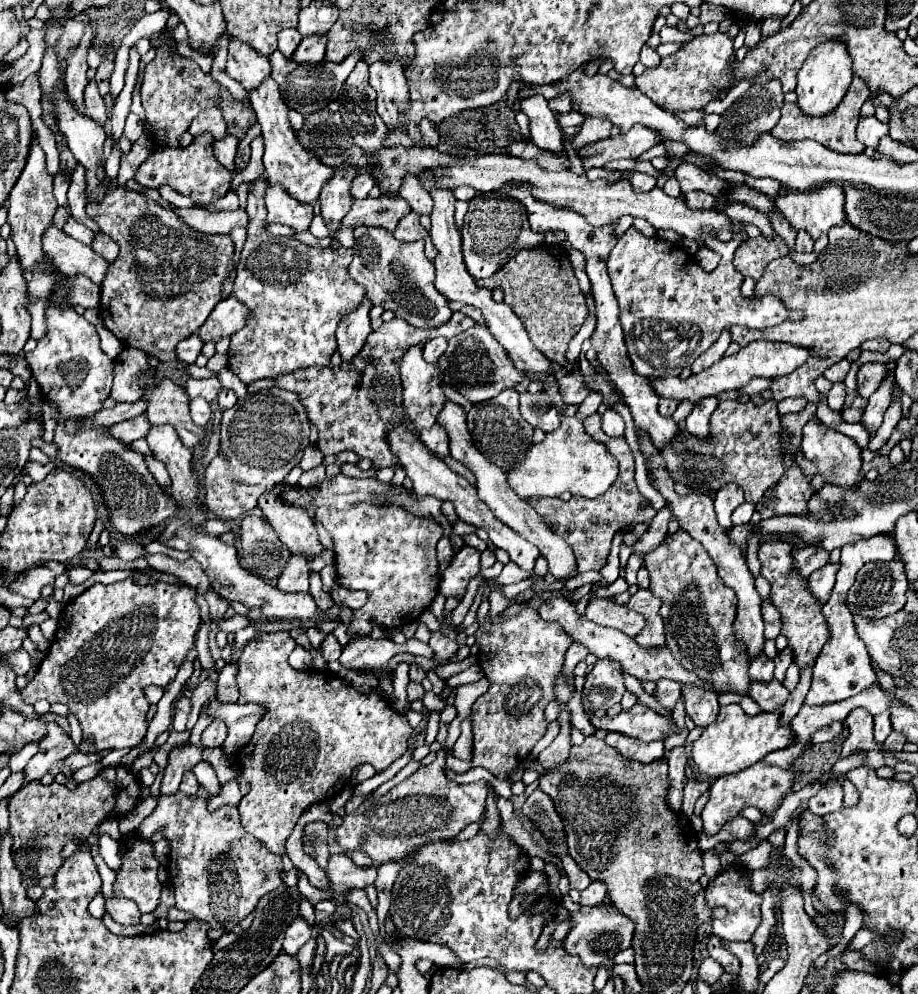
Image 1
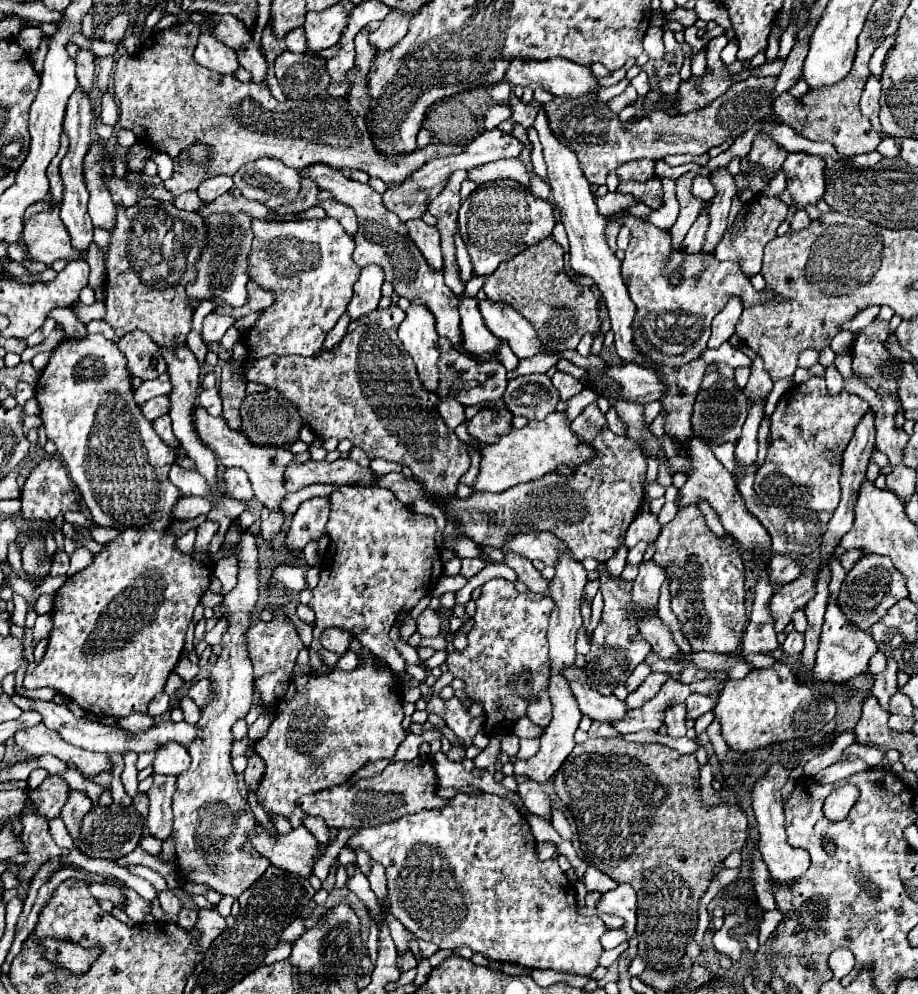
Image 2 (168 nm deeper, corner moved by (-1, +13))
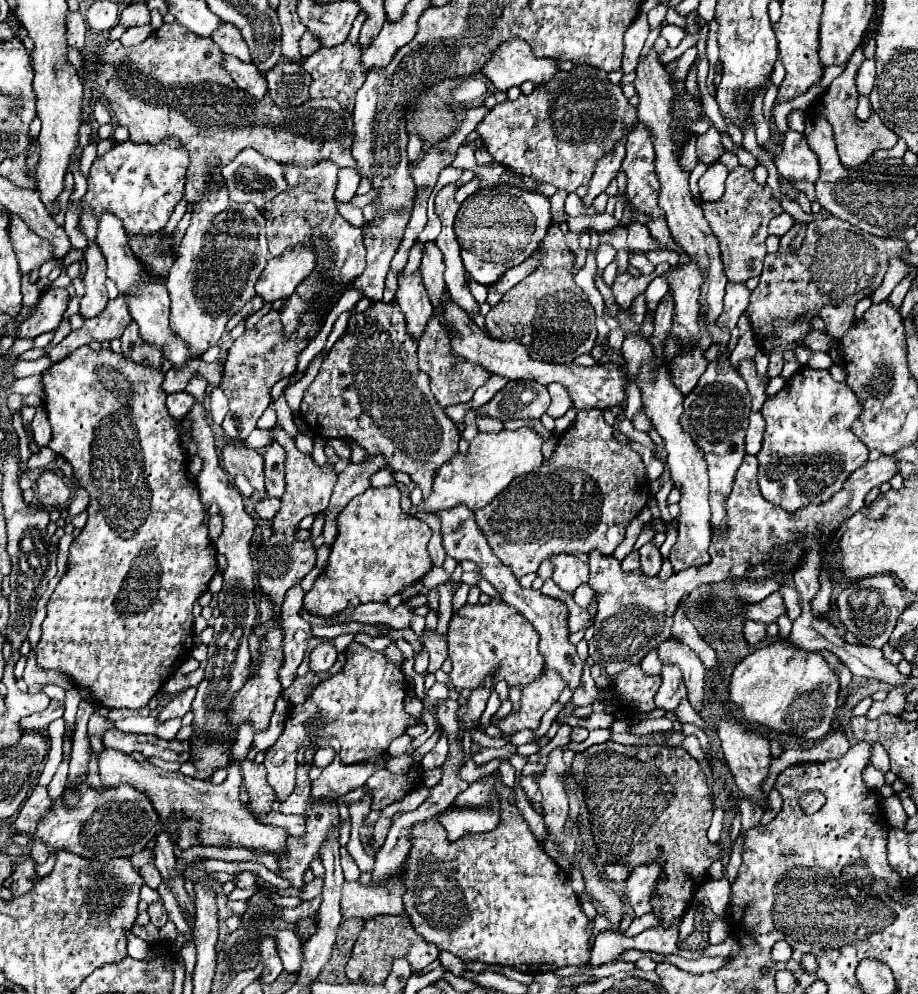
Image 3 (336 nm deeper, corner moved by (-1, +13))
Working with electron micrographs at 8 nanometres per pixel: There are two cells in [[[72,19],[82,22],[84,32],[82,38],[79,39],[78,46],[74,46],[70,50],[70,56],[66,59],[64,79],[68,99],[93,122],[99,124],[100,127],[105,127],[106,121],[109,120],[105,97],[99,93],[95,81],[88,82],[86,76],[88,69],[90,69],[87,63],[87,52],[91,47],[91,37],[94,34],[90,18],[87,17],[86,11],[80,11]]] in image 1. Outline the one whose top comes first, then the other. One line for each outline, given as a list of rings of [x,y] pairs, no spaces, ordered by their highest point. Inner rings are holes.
[[[86,11],[78,12],[72,19],[82,22],[84,32],[82,38],[79,39],[78,46],[74,46],[70,50],[70,56],[66,59],[67,65],[66,70],[64,70],[64,79],[67,86],[68,99],[77,106],[80,112],[86,114],[84,92],[88,85],[86,73],[90,69],[87,63],[87,52],[89,47],[91,47],[91,37],[93,37],[94,32]]]
[[[95,81],[88,82],[84,92],[86,115],[100,127],[105,127],[106,121],[109,120],[109,110],[106,108],[104,99],[105,97],[99,93]]]

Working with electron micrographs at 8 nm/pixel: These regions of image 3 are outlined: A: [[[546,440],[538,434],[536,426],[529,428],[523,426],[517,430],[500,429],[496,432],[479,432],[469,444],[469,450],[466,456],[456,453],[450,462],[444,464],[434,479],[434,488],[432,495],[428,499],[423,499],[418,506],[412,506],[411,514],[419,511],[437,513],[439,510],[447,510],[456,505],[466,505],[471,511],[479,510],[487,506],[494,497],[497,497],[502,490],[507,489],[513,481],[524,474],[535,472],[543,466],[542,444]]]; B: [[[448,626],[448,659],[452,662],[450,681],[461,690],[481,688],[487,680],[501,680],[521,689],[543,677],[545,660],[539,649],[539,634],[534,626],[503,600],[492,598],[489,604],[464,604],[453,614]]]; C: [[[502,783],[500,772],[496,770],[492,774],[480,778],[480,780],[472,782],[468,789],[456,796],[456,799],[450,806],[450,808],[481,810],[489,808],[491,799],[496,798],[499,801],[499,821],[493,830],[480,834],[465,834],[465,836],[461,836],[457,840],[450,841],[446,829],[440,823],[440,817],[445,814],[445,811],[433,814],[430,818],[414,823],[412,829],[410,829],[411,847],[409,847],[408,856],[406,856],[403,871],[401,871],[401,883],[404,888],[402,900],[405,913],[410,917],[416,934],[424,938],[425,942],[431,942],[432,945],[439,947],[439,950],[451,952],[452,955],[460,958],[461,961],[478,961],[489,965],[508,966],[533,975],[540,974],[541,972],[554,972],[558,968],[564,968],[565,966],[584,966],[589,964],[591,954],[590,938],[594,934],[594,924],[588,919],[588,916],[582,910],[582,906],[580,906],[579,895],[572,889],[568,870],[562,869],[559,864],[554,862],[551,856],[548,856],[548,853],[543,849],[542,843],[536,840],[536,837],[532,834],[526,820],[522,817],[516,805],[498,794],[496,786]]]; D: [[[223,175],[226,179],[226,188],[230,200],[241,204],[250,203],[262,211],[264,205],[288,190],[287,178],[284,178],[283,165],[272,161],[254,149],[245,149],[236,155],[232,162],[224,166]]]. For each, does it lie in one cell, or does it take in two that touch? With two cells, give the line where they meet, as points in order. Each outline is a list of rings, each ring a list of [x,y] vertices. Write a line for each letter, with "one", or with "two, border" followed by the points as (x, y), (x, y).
A: one
B: one
C: one
D: one

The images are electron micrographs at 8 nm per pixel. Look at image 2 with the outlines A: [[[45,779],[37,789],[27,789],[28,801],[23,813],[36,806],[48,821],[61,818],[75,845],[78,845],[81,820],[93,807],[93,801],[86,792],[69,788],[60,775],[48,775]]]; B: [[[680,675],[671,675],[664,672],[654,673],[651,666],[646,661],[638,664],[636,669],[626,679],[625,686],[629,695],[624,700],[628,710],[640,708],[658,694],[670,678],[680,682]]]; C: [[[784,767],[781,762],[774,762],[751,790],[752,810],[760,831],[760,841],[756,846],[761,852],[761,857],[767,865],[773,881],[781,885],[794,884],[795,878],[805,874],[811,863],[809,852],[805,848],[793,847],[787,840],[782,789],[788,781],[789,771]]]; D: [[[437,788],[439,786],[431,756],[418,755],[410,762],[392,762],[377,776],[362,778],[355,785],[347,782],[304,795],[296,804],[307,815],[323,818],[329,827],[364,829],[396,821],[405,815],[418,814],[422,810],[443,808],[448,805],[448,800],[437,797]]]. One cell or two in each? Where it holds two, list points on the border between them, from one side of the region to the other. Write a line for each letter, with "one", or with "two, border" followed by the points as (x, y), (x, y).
A: two, border (71, 789), (67, 793), (67, 799), (59, 812), (59, 816)
B: two, border (652, 672), (640, 683), (629, 693)
C: one
D: one

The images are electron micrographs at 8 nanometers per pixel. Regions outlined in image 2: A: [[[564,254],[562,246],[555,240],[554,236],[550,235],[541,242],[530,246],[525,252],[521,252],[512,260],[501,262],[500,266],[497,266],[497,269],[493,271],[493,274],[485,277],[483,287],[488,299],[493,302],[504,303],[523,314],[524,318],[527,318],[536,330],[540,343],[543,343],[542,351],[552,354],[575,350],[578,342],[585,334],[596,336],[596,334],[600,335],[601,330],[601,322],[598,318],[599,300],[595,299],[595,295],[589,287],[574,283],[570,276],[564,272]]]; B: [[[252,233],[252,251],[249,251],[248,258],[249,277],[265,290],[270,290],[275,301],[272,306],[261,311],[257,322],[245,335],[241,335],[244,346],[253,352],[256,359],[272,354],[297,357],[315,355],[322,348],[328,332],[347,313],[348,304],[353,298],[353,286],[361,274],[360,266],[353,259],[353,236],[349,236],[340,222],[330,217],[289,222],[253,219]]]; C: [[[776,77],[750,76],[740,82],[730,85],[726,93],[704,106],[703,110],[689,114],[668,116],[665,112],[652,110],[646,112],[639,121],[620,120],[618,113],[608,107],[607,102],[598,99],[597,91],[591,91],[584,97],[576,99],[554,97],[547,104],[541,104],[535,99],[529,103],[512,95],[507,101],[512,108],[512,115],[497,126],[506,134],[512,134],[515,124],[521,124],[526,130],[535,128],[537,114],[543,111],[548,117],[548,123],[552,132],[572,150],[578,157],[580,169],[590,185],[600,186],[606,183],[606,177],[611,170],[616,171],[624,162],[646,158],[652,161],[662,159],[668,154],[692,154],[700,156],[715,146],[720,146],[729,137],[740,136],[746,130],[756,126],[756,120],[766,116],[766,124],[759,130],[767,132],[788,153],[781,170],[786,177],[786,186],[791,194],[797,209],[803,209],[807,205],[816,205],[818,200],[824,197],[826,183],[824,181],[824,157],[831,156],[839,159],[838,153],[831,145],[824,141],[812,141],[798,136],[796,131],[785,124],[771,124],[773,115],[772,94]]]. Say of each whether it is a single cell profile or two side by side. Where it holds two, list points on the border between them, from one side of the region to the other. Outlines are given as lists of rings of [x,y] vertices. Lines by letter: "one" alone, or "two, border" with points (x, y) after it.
A: one
B: one
C: two, border (788, 153), (792, 151), (806, 151), (823, 157)

